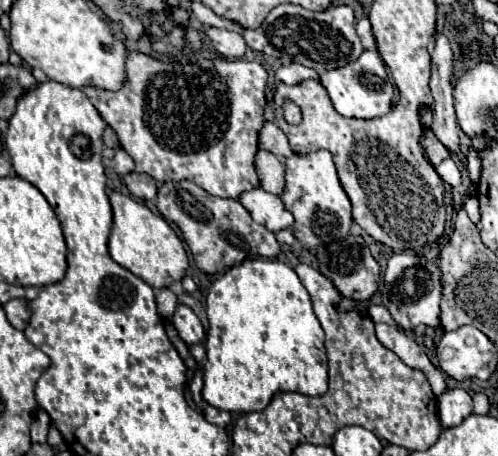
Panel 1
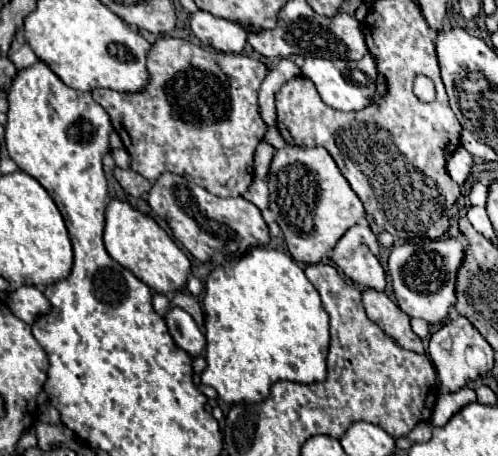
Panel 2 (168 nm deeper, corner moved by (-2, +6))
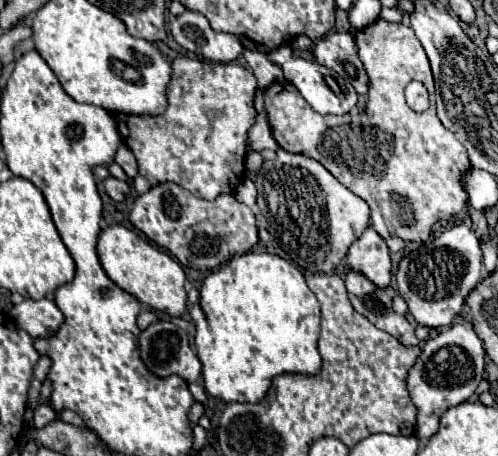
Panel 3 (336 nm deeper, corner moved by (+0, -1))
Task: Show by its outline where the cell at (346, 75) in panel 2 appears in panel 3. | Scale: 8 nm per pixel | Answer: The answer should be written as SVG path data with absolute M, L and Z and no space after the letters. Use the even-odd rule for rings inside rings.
M290 45L278 47L274 53L268 53L268 57L270 57L270 61L274 61L274 63L278 63L282 67L286 81L290 81L300 91L300 95L308 101L308 105L316 113L344 115L344 113L348 113L350 109L356 107L358 95L356 95L356 91L352 91L352 83L344 81L342 77L336 77L332 71L318 65L316 61L306 61L304 57L296 57L294 49Z

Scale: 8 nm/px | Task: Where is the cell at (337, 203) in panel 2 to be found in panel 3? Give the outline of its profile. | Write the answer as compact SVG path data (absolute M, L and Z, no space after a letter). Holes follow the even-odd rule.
M278 149L278 157L274 161L264 161L264 165L258 169L254 185L258 191L256 203L260 209L260 221L266 223L270 237L280 245L286 255L290 255L290 259L298 267L312 273L334 273L334 269L346 257L350 245L362 235L362 231L370 223L370 207L364 199L356 197L350 189L346 189L318 161L298 153Z

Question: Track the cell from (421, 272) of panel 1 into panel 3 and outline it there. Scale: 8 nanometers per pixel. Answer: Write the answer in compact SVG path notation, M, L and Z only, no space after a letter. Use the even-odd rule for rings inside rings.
M470 221L446 229L440 237L408 253L396 273L400 297L408 303L412 317L424 327L448 327L458 315L470 291L482 281L480 239Z

